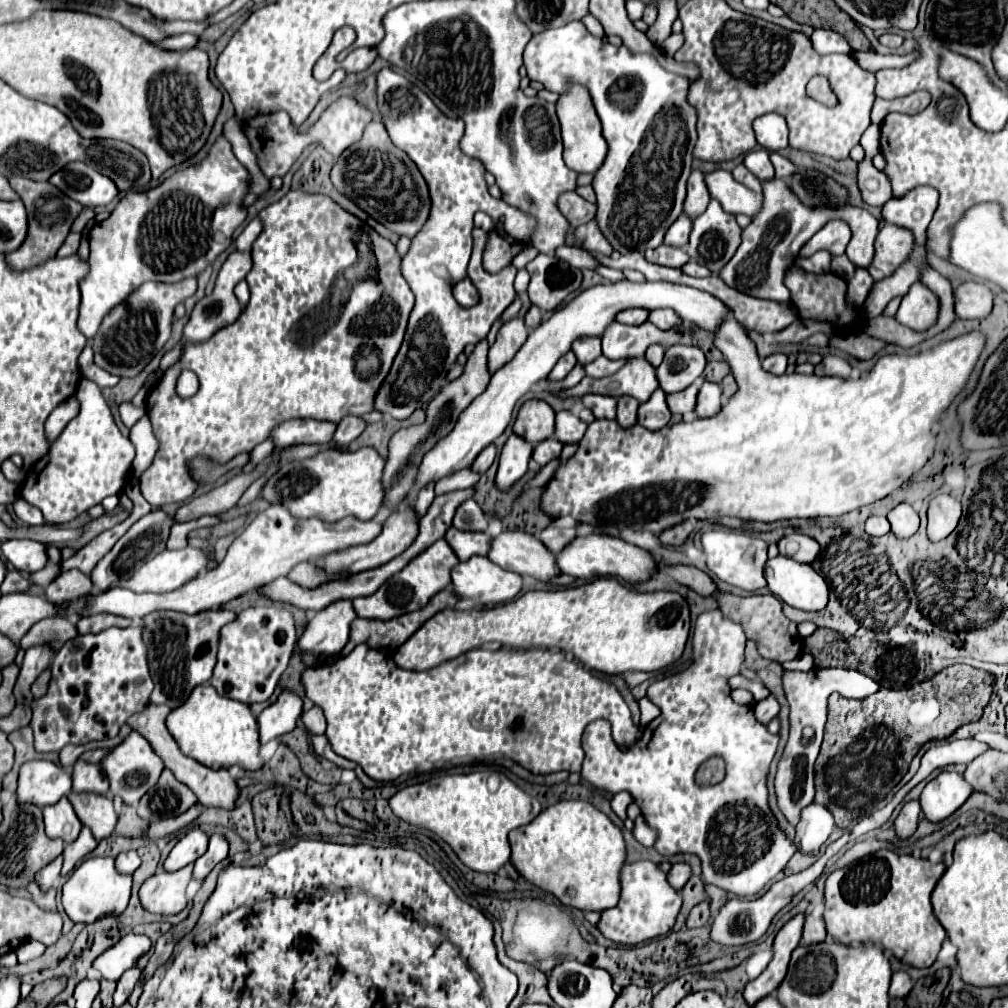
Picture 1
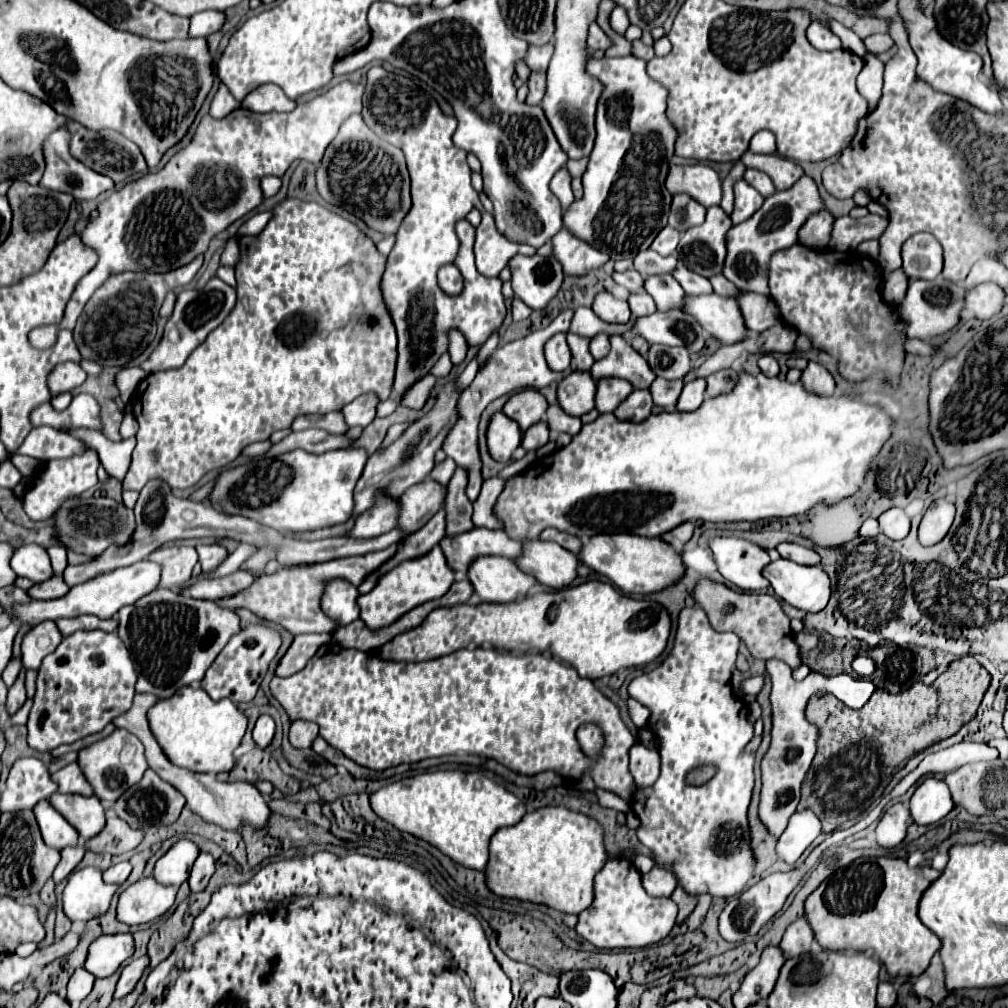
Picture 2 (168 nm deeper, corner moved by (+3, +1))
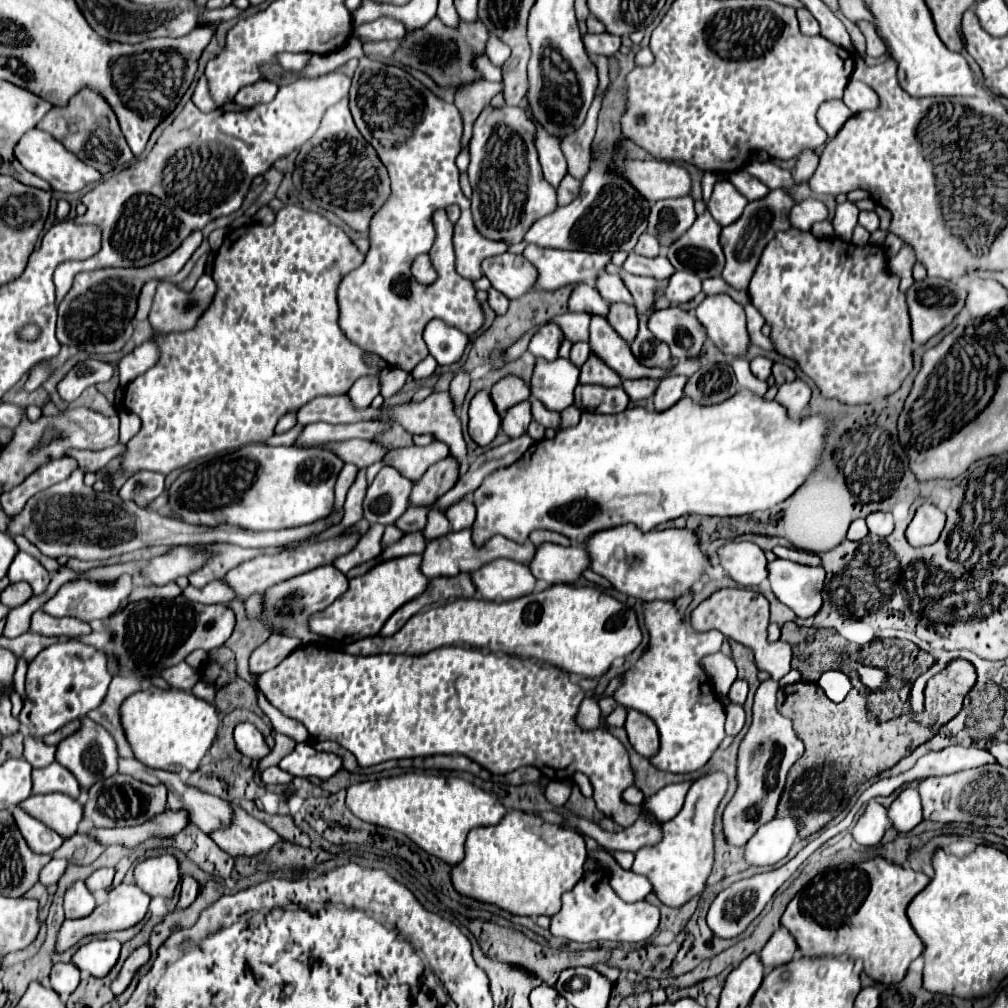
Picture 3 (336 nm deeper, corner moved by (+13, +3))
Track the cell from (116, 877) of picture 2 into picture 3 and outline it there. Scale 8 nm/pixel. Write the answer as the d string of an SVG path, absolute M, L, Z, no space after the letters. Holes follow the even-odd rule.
M100 868L86 878L86 886L90 888L90 892L104 890L112 884L112 878L114 878L114 868Z

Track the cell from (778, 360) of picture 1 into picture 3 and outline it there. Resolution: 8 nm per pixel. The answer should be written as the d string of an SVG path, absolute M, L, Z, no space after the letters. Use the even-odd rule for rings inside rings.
M758 356L758 358L754 358L754 360L750 362L750 366L752 366L752 374L754 374L754 376L758 376L758 378L762 378L762 380L768 380L770 368L772 368L772 360Z

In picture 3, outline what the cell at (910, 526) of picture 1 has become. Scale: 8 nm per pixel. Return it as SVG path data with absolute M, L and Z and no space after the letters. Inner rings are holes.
M874 512L866 518L868 530L872 536L888 536L894 530L894 518L888 512Z

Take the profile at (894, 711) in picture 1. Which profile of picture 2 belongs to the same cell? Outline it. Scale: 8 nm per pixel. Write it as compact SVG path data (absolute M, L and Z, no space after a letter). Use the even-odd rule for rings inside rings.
M964 656L954 660L932 686L916 682L916 686L900 694L890 694L888 690L878 688L860 710L844 706L832 694L812 696L806 706L806 718L818 728L818 742L816 742L818 752L802 782L802 800L798 808L812 810L822 822L822 832L832 832L840 824L858 818L870 804L880 800L892 776L898 770L902 770L914 754L956 734L966 722L970 722L976 716L976 710L988 686L990 686L990 674L972 656Z

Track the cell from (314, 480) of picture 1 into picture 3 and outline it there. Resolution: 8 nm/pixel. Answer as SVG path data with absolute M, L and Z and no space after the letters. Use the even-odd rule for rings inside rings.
M250 444L234 452L204 460L186 468L170 486L170 508L182 516L184 522L218 526L236 524L248 530L282 530L312 524L330 516L334 508L334 484L344 468L344 460L326 448L296 448L296 446L266 446Z

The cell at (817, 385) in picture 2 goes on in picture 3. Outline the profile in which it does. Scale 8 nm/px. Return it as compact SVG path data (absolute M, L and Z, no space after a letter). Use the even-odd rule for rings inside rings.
M800 378L782 384L778 388L778 394L776 394L776 400L782 406L786 406L788 412L790 412L790 416L794 416L794 418L796 416L800 418L800 416L806 414L810 398L812 398L812 388L804 380L800 380Z

